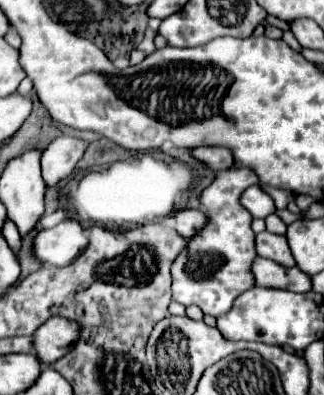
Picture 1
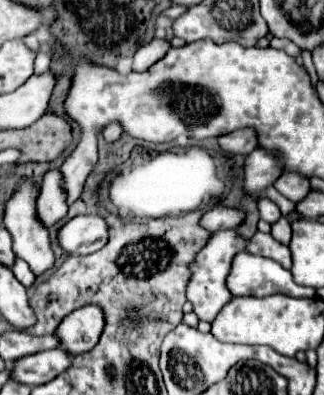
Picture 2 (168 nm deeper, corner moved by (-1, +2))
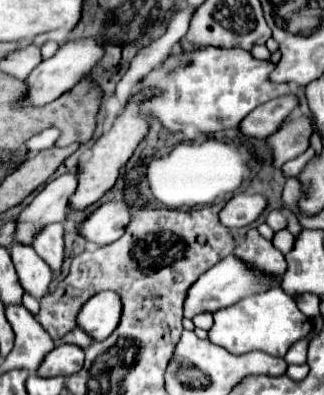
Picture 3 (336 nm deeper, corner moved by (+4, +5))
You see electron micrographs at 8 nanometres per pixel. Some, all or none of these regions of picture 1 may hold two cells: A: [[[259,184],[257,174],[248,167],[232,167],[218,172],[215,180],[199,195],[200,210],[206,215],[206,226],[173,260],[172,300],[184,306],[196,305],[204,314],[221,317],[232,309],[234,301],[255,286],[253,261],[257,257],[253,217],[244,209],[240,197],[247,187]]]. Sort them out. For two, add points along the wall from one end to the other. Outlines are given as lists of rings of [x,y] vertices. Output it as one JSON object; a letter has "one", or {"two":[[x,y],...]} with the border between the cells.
{"A":"one"}

